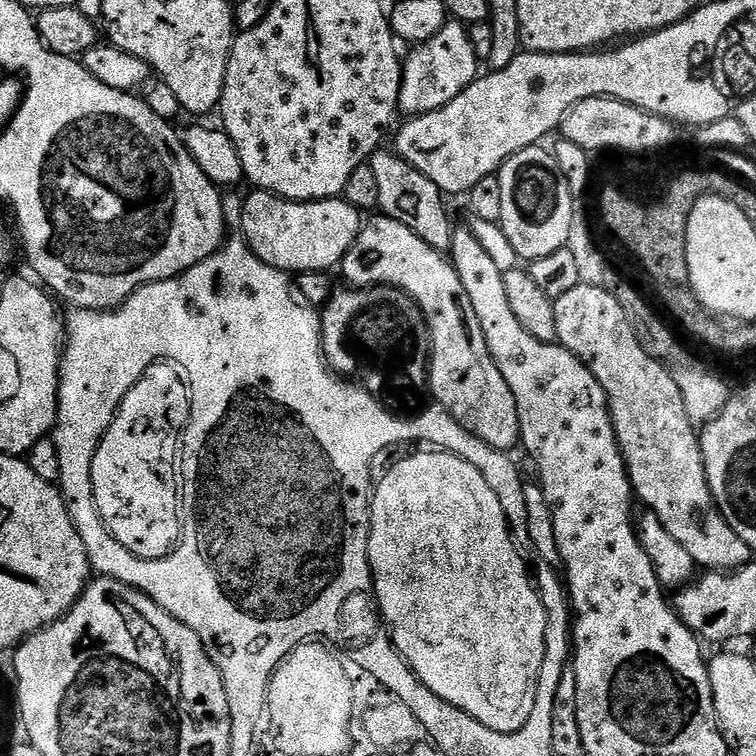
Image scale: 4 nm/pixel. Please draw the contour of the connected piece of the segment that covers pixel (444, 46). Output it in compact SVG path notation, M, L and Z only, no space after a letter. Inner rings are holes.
M449 19L442 30L434 34L434 38L425 44L415 45L409 52L412 53L405 55L402 60L399 106L399 111L408 118L424 116L454 102L462 90L469 88L478 79L479 68L482 68L481 61L474 54L468 28L459 20Z

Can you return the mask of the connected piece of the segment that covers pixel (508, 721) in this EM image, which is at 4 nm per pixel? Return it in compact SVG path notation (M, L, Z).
M454 454L399 461L379 477L370 496L370 509L372 588L400 657L438 698L458 706L482 722L484 728L517 732L526 726L534 710L542 670L546 610L530 568L524 565L512 541L506 505L488 477Z

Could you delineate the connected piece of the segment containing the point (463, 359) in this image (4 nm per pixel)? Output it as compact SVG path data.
M376 214L363 221L354 246L350 246L344 256L343 268L349 285L400 288L415 300L428 324L428 388L430 396L432 392L436 399L433 401L445 408L462 427L482 438L482 442L494 446L494 450L511 453L512 447L520 444L518 402L514 402L514 394L510 394L502 370L498 370L494 358L490 358L486 338L482 338L482 326L478 326L478 314L474 314L474 306L470 306L470 294L466 294L451 259L426 246L426 242L422 242L414 230L402 226L402 222Z

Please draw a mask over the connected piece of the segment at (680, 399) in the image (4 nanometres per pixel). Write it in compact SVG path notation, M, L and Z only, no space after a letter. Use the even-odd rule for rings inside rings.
M581 282L574 286L574 290L566 290L566 294L555 297L554 322L558 343L592 371L606 394L635 499L639 503L641 500L645 504L643 507L656 515L658 522L666 526L666 531L689 552L690 558L694 558L701 569L735 570L744 567L753 559L754 553L742 538L738 538L738 534L734 534L734 530L730 530L714 502L702 462L698 428L692 425L694 417L684 401L684 392L678 390L675 375L671 371L668 373L669 365L650 358L650 354L642 350L642 342L638 342L638 334L634 334L634 326L630 326L630 318L626 318L626 310L622 310L618 298L598 286Z

